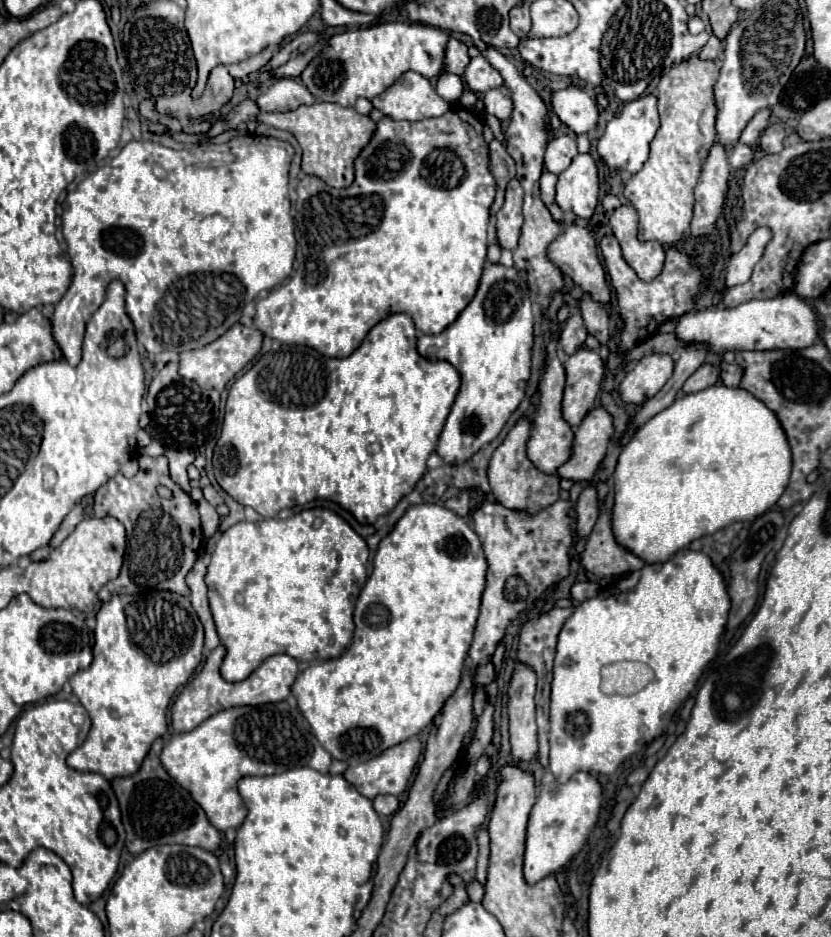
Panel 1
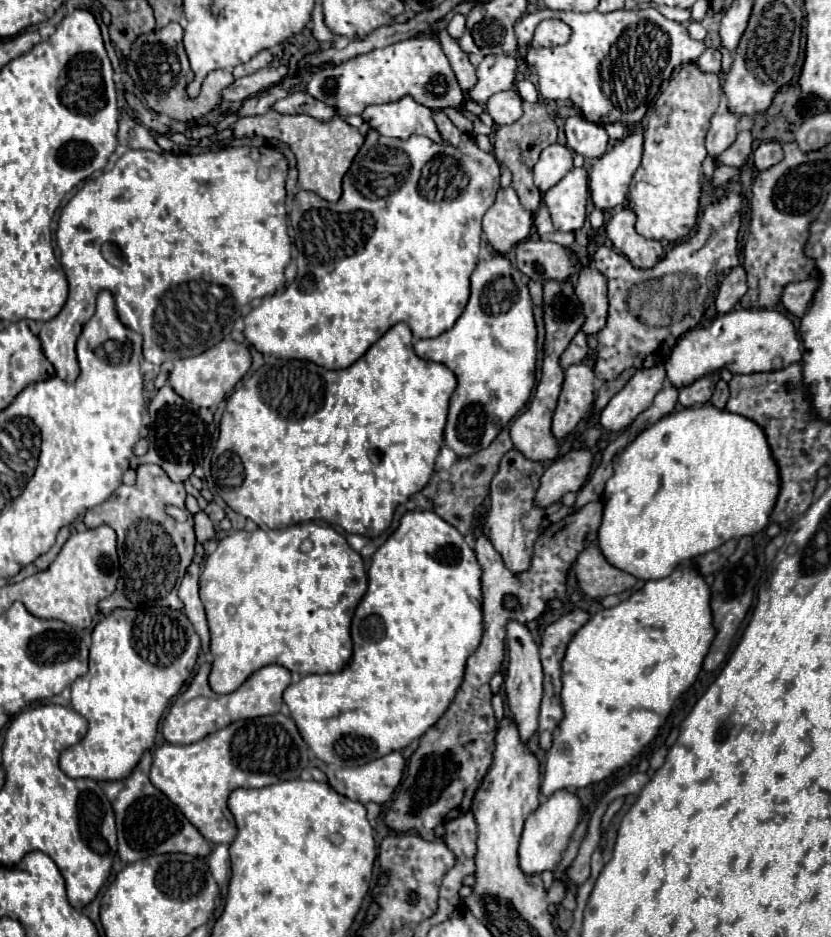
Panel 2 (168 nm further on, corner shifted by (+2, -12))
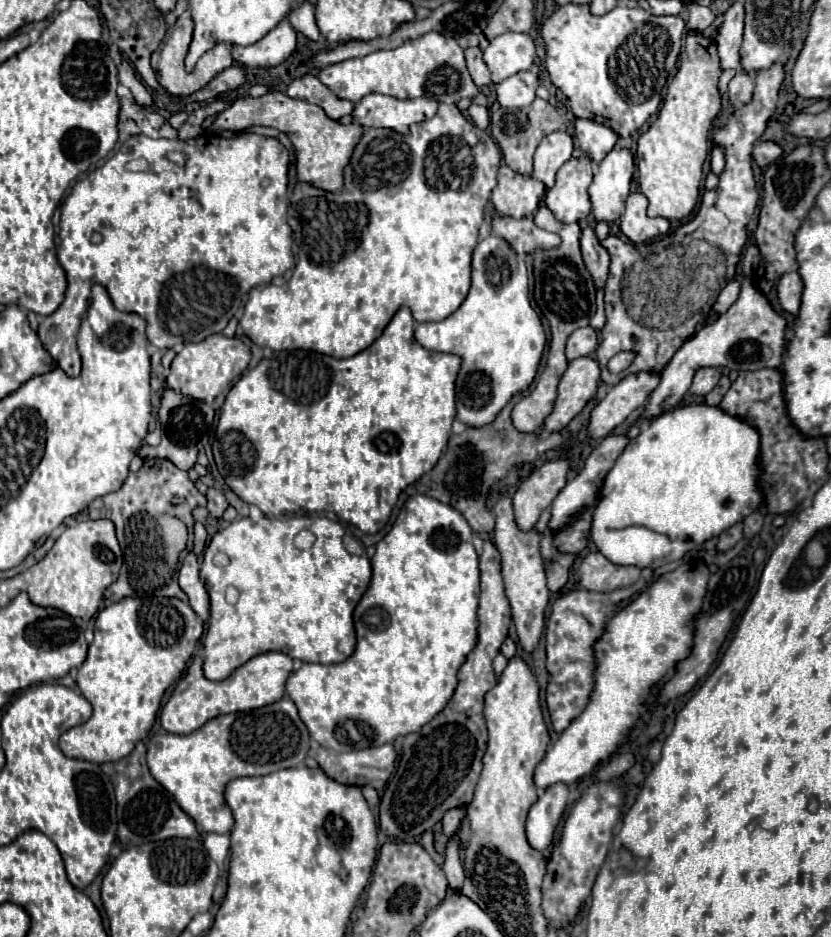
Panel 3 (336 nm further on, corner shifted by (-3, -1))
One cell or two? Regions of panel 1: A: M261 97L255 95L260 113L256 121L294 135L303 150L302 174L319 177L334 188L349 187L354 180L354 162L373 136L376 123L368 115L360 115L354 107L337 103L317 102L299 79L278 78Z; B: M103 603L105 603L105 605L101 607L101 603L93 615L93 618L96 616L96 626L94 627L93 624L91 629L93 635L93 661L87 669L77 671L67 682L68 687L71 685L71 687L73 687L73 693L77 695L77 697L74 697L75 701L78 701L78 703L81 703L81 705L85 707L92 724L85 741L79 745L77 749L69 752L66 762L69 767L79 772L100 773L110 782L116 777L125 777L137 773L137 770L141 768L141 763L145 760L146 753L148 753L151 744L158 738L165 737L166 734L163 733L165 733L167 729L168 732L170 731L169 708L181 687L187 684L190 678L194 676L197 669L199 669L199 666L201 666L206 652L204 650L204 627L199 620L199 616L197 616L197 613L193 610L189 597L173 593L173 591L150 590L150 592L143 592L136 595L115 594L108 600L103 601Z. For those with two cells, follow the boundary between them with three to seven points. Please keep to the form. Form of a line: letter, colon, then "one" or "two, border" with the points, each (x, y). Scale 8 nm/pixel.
A: two, border (316, 102), (312, 104), (304, 102), (293, 110), (260, 111)
B: one

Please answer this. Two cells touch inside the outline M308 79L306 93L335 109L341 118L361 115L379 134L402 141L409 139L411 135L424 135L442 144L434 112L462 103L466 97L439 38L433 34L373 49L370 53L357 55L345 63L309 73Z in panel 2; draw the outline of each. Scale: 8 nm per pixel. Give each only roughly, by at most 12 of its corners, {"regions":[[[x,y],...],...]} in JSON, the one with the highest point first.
{"regions":[[[433,34],[309,73],[341,118],[410,95],[434,112],[466,97]],[[404,95],[369,105],[371,128],[402,141],[424,135],[443,143],[434,110]]]}

